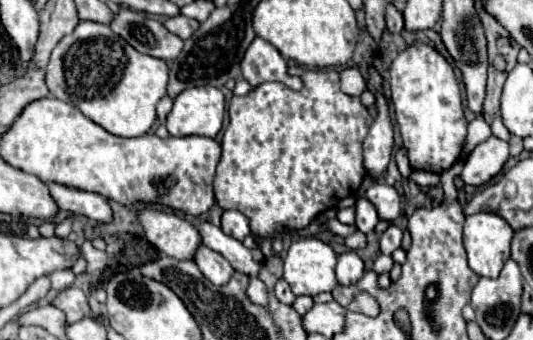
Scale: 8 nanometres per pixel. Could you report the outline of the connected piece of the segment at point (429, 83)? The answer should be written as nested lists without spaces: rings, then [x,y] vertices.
[[[414,43],[394,59],[390,69],[390,89],[396,123],[412,169],[432,173],[450,169],[462,153],[468,125],[454,69],[430,45]]]

